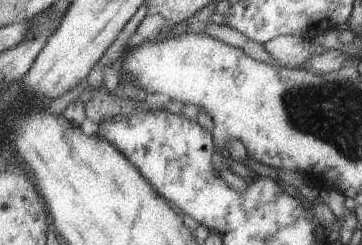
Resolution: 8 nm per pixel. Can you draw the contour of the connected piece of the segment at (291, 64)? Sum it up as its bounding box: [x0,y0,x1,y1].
[263,34,313,69]

